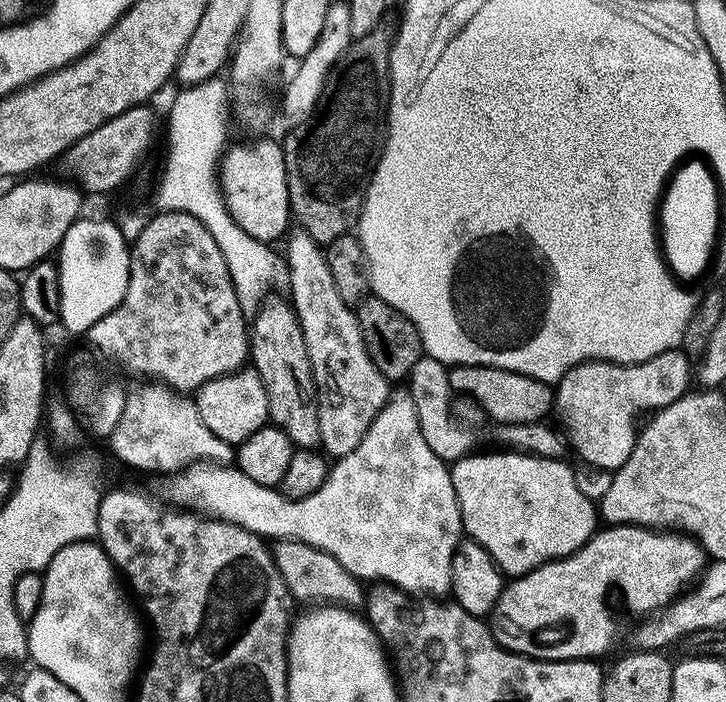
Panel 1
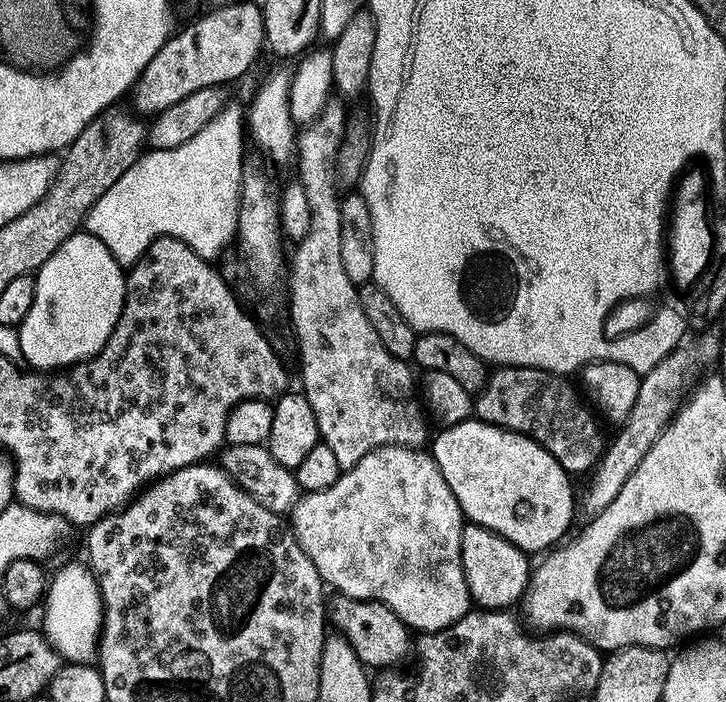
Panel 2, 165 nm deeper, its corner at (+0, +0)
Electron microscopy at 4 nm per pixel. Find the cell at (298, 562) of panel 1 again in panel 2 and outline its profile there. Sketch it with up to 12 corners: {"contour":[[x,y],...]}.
{"contour":[[341,594],[330,620],[365,669],[411,653],[407,624],[376,600]]}

